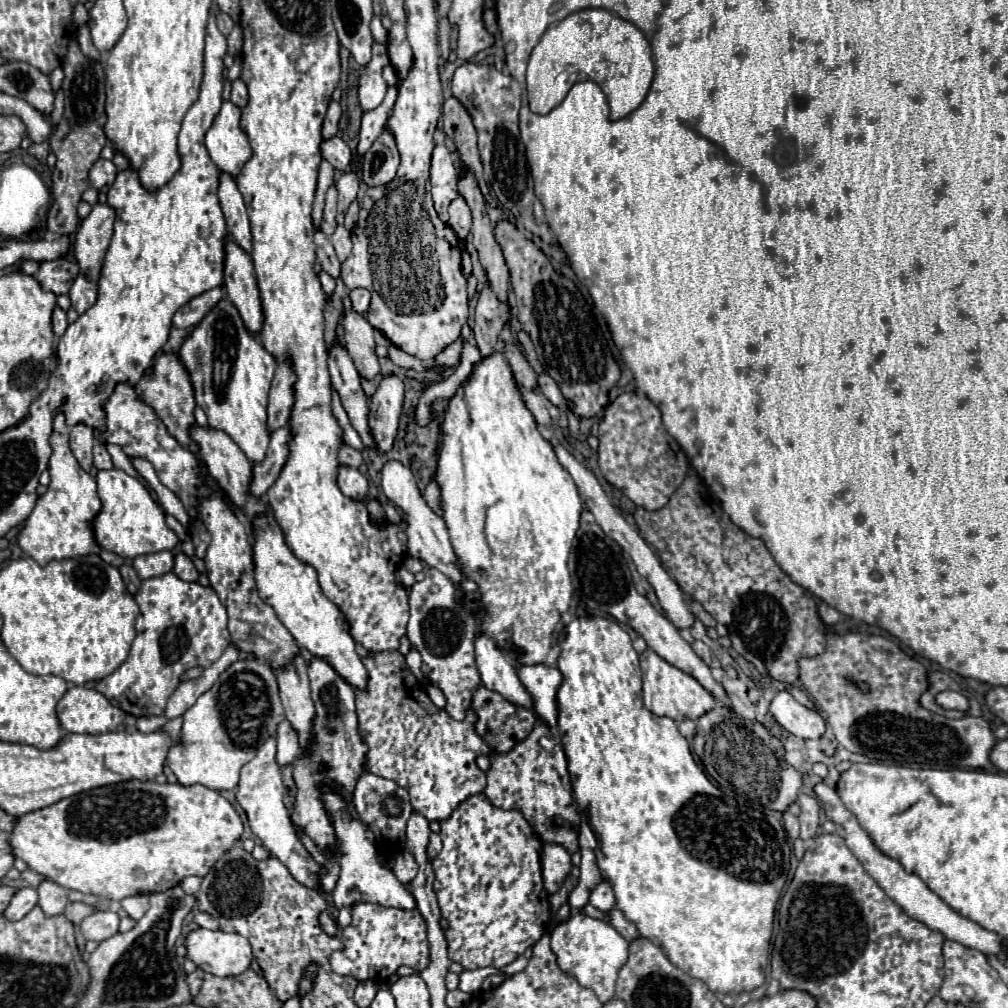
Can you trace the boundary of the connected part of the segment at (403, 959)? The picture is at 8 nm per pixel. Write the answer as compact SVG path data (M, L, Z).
M372 903L352 905L352 923L342 929L344 949L332 953L330 965L338 975L350 975L358 981L386 983L398 967L406 965L414 971L422 971L428 965L428 939L426 923L418 909L394 909Z

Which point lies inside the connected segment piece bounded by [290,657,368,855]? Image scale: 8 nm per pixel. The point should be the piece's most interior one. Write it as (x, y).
(337, 753)

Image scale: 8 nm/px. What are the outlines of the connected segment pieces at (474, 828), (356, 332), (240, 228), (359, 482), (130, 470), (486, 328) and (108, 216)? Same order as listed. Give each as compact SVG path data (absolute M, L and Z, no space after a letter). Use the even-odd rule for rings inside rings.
M484 793L480 795L474 795L470 799L466 799L454 813L450 819L446 821L440 821L440 837L442 837L442 851L434 857L432 865L434 865L434 873L436 873L436 881L434 881L434 891L436 891L436 897L438 897L438 905L440 905L440 911L442 911L442 917L450 923L450 927L444 931L446 935L446 941L448 941L448 957L456 963L460 963L464 969L480 969L480 967L506 967L508 963L512 963L514 959L518 959L528 947L532 947L546 931L546 921L550 921L550 901L548 901L548 893L542 885L542 871L540 871L540 847L542 847L542 841L540 837L536 837L534 829L528 825L528 821L524 821L522 813L520 811L504 811L504 809L498 809L494 807Z
M350 297L342 299L344 303L344 347L348 349L348 355L352 357L352 363L356 365L358 373L366 379L374 379L380 373L378 357L374 353L374 327L352 309Z
M220 175L220 189L218 189L220 205L226 217L226 225L230 231L230 237L234 243L244 249L246 253L252 253L252 233L250 233L250 221L246 213L246 205L242 201L242 195L236 187L236 181L228 175Z
M340 465L338 467L338 487L344 495L352 499L362 499L368 493L368 479L358 469Z
M106 443L106 449L108 449L108 453L110 453L112 461L114 461L114 467L118 467L118 469L126 471L128 475L134 475L134 477L138 477L138 475L136 475L136 469L134 469L134 467L132 467L132 463L130 463L130 459L126 457L126 453L124 453L124 451L122 451L118 445Z
M486 285L484 291L480 293L480 299L476 305L476 321L474 321L474 329L472 329L476 335L476 343L478 343L482 359L496 353L498 333L502 331L508 317L510 317L508 305L500 303L496 299L496 295L492 293L492 289Z
M96 203L92 205L90 215L80 223L74 241L74 257L80 265L80 271L90 279L98 281L104 255L112 239L116 211L110 205Z

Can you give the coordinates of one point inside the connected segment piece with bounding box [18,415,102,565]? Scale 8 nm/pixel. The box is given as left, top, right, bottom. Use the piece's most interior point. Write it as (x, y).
(60, 527)

